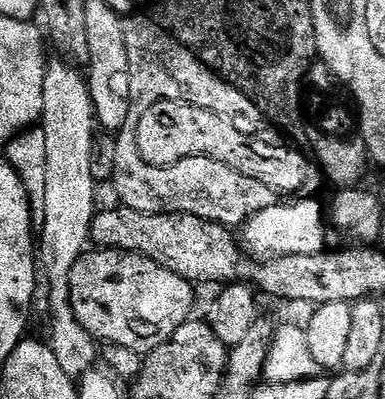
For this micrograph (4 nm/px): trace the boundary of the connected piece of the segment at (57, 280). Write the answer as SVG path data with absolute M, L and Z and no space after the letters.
M51 60L47 63L41 128L45 132L45 200L41 207L43 235L40 233L37 238L37 262L42 269L43 266L47 269L47 286L51 289L49 345L53 356L57 356L57 364L61 364L61 368L65 368L65 372L70 378L78 380L92 370L101 354L96 339L92 338L89 332L85 332L85 328L81 328L71 307L71 290L67 287L73 266L77 264L77 260L88 249L91 242L91 225L97 213L97 205L95 206L97 185L92 177L92 149L97 133L97 123L95 121L95 105L87 87L86 77L70 62Z

